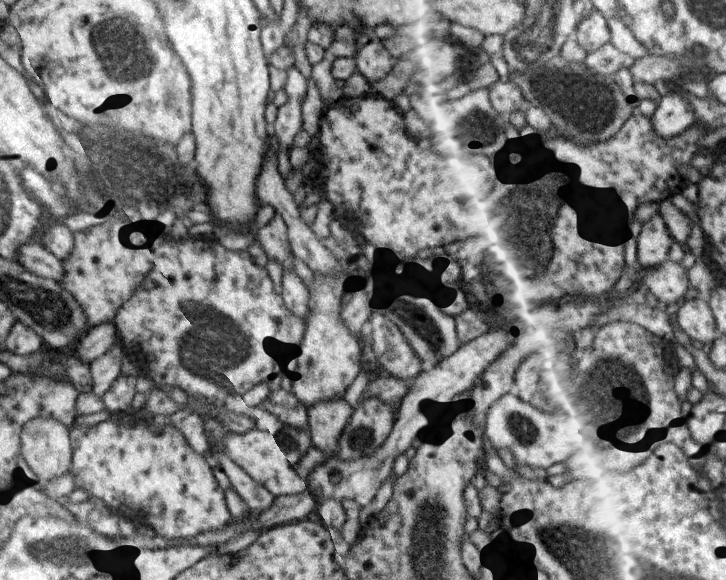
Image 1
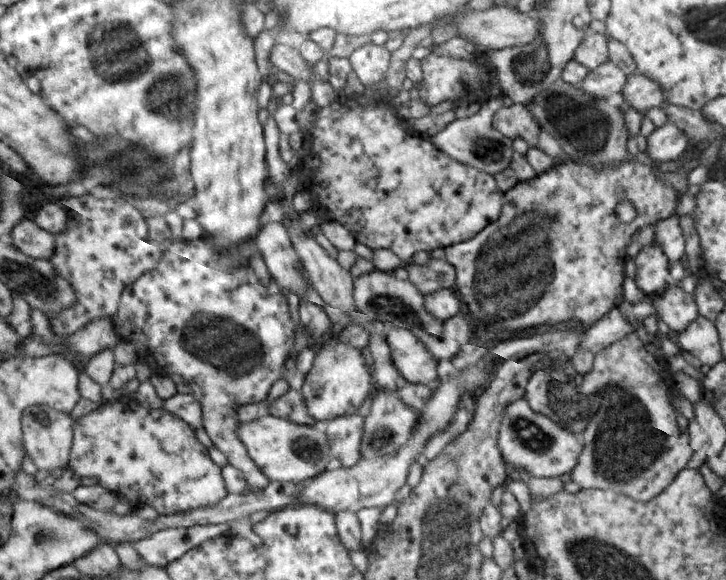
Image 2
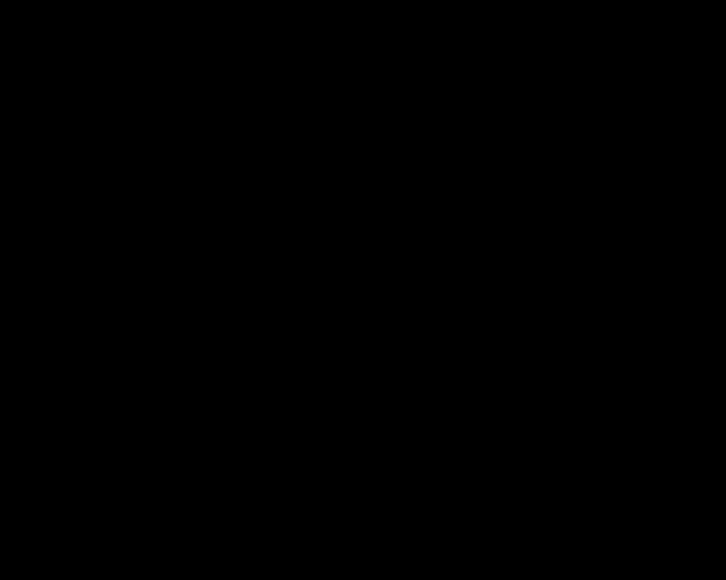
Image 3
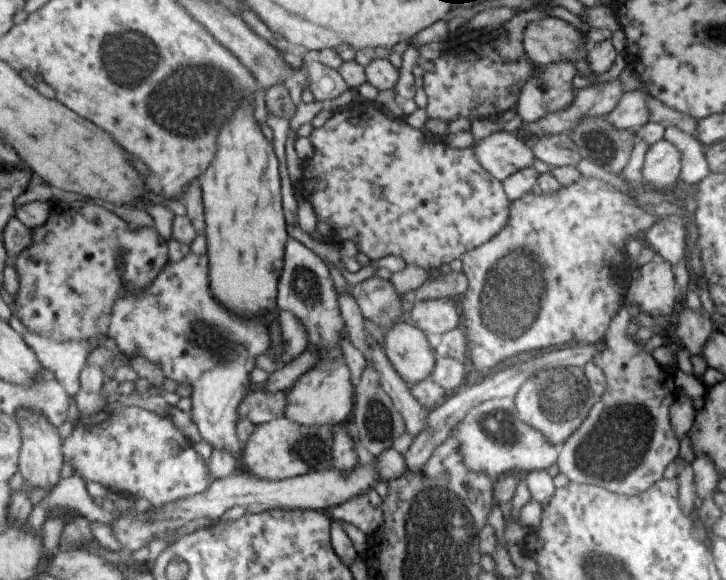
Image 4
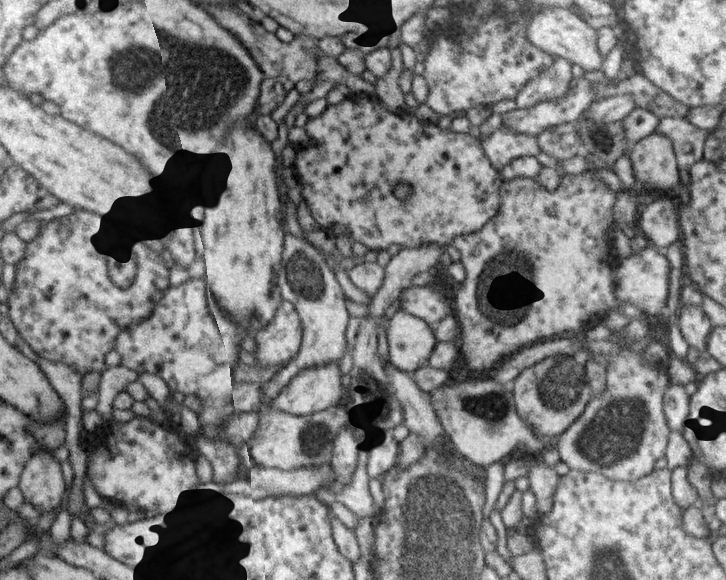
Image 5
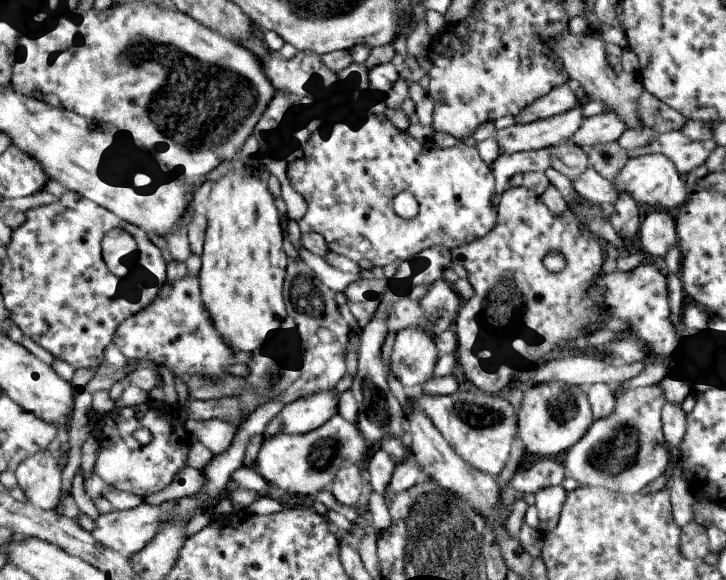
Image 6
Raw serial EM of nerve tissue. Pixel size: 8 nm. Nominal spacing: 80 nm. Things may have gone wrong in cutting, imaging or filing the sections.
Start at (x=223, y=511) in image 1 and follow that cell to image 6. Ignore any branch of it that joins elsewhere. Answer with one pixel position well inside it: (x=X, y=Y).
(x=130, y=466)

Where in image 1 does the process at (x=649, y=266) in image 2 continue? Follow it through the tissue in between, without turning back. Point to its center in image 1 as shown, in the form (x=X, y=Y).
(x=654, y=243)

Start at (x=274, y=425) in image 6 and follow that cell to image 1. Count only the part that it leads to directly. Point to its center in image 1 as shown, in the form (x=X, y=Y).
(x=329, y=358)

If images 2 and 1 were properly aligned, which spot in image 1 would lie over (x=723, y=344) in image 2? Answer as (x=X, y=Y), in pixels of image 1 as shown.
(x=723, y=327)

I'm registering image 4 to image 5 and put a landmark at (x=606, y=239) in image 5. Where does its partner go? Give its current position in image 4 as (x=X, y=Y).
(x=608, y=253)

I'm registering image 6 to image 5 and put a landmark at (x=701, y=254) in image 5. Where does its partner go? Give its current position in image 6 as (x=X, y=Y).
(x=703, y=268)

